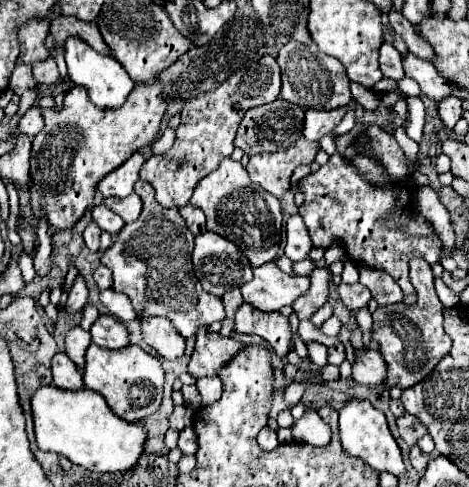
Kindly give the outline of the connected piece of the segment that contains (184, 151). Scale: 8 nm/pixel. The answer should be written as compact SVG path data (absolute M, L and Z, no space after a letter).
M264 55L250 67L240 67L214 91L204 91L186 101L182 109L182 123L176 129L174 145L162 153L152 155L142 167L140 179L146 179L156 189L156 201L164 207L188 205L194 187L202 177L212 173L224 157L234 151L234 133L242 121L242 115L264 103L272 103L280 97L280 67L272 55Z

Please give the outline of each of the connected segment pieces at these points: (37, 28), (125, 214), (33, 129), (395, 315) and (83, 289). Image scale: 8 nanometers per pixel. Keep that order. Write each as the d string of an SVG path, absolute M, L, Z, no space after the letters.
M48 17L42 19L30 19L18 29L18 41L20 41L20 57L22 63L34 63L48 57L46 51L46 35L48 35Z
M136 193L128 195L128 197L124 197L124 199L106 197L104 203L106 203L110 209L114 209L114 211L124 219L124 223L134 223L134 221L140 217L140 213L142 213L142 201L140 201L140 197L138 197Z
M31 107L19 120L18 129L31 139L44 127L44 118L39 108Z
M412 257L410 259L410 281L416 289L416 303L406 305L406 303L394 303L394 305L382 305L372 313L372 339L378 343L378 351L386 363L386 387L402 387L408 389L422 381L436 365L438 361L450 351L450 337L444 333L442 327L442 303L434 291L434 273L430 263L426 263L422 257Z
M78 275L72 283L72 289L68 293L68 303L66 303L66 311L68 315L76 315L78 311L82 311L84 303L88 299L88 287L86 287L86 281L82 275Z

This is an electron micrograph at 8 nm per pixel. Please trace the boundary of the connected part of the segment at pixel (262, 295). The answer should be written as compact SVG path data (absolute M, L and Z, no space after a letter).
M266 263L266 265L254 269L252 281L248 281L246 285L242 285L240 291L242 291L244 301L250 303L250 305L254 305L256 309L262 309L262 311L280 311L284 305L292 305L302 293L306 293L308 287L310 287L310 279L308 277L290 277L290 275L282 273L276 263Z

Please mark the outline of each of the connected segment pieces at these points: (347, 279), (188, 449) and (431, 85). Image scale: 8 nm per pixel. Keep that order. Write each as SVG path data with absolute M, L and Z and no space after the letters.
M351 260L344 263L341 278L342 282L346 284L353 284L359 281L358 267Z
M186 427L186 429L180 431L178 449L180 449L184 455L194 455L194 453L196 453L198 443L196 443L196 433L194 433L192 427Z
M406 53L402 57L402 67L404 67L404 73L420 85L420 91L428 99L438 103L438 101L446 99L452 93L448 81L438 75L438 71L434 69L434 65L428 59L420 59L412 53Z

